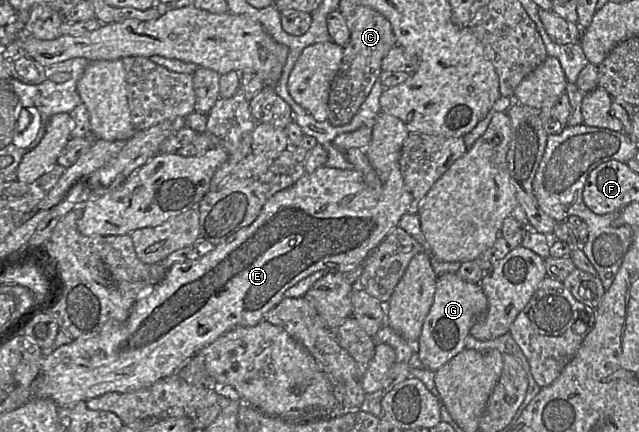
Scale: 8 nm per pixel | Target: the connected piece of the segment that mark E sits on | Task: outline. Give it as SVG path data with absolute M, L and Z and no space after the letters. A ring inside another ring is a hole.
M323 166L311 174L306 173L294 185L277 192L268 199L260 214L251 225L241 229L223 243L216 245L212 251L201 258L170 265L161 281L154 284L143 294L140 294L125 321L107 322L100 331L92 332L84 337L75 339L69 344L53 347L53 349L49 350L42 360L37 376L29 384L31 396L34 396L34 398L49 398L60 408L63 408L79 401L86 402L89 399L109 392L123 393L135 391L148 387L164 377L178 373L197 353L224 333L235 327L254 326L263 321L264 315L286 297L286 291L302 279L317 271L341 273L361 265L384 238L398 226L402 216L413 208L416 208L414 199L406 188L400 167L393 169L386 177L382 177L380 186L370 186L367 184L361 172L354 168L344 170Z

